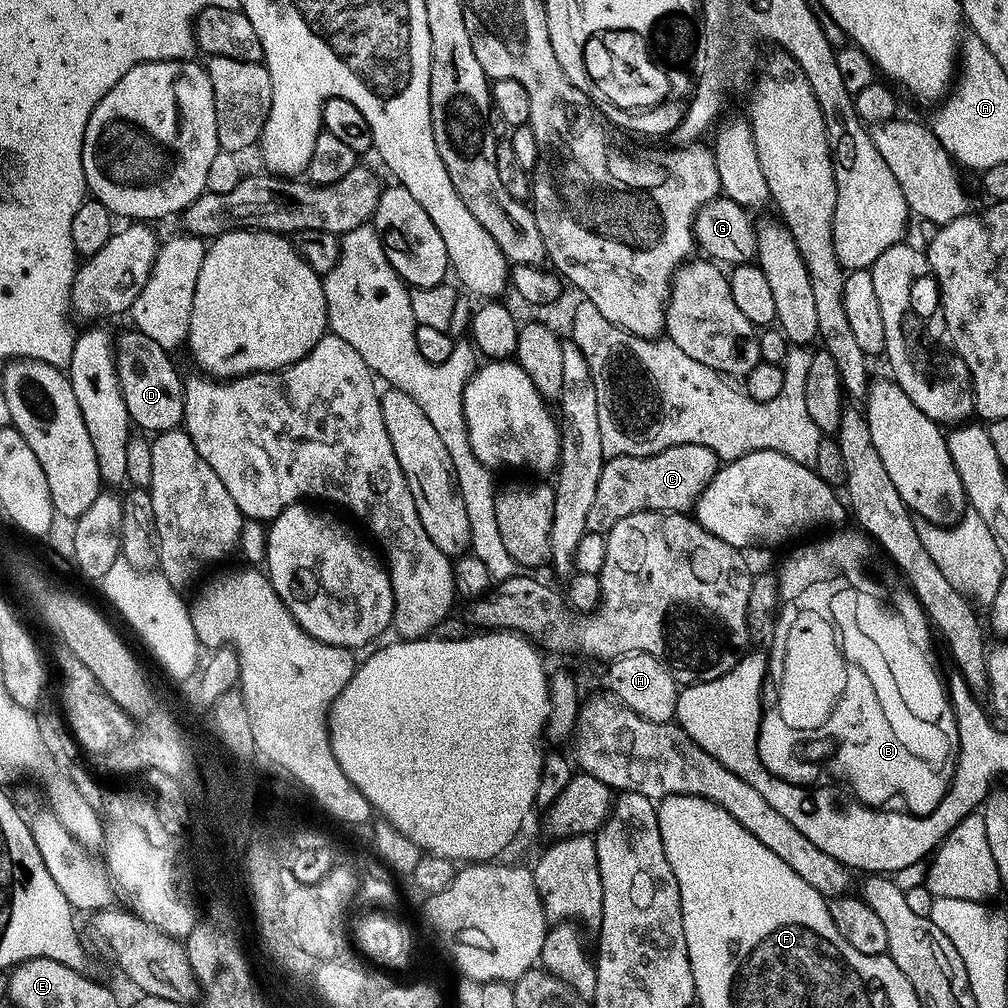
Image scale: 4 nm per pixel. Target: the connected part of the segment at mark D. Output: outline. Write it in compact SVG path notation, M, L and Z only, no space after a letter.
M129 330L124 332L114 344L116 354L116 373L120 379L120 388L124 391L126 398L126 410L129 421L140 428L145 428L145 433L159 434L171 432L181 427L184 419L184 380L176 373L176 368L172 365L169 349L158 346L154 338L146 338L146 334Z

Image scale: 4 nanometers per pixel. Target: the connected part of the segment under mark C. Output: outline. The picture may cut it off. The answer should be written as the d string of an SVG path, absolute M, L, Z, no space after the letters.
M697 444L670 446L653 456L613 456L605 459L602 478L598 478L598 490L590 506L588 531L607 534L614 522L622 522L626 514L687 513L714 478L717 467L716 452Z

